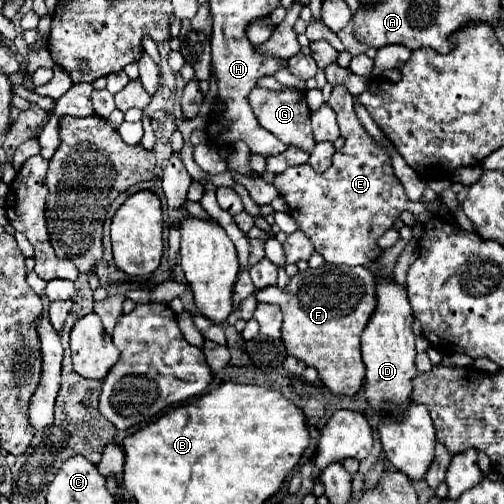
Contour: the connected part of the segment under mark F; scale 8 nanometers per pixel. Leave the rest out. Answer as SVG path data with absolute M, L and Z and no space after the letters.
M322 264L320 268L308 268L304 272L298 272L288 288L280 290L276 286L270 286L266 290L256 292L258 302L276 302L284 312L282 322L282 342L294 358L306 362L306 366L314 366L318 370L320 380L324 386L334 394L346 394L354 396L364 382L364 364L360 356L360 334L364 326L368 324L374 308L376 308L376 276L366 266L334 266L334 264Z

